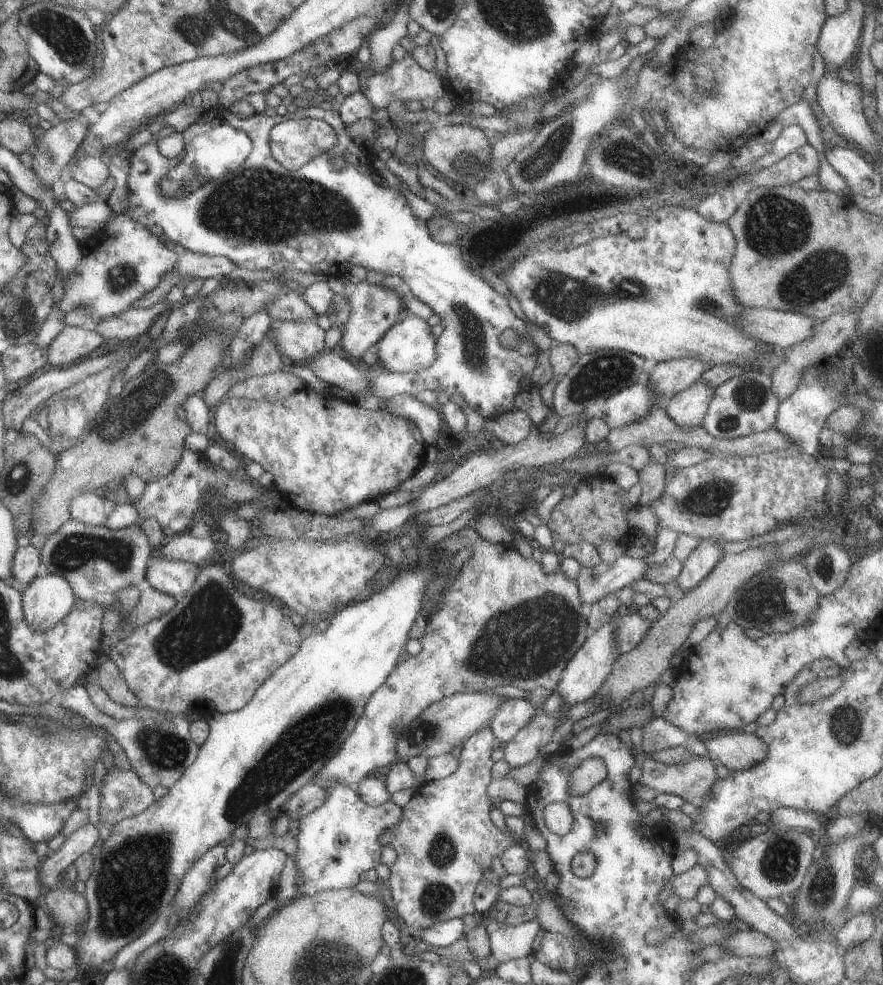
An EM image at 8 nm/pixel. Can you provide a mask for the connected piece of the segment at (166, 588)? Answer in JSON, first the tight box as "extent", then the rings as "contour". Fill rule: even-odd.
{"extent":[145,554,199,598],"contour":[[[151,554],[145,568],[145,586],[171,594],[175,598],[183,598],[195,582],[197,574],[199,570],[191,562],[177,562]]]}

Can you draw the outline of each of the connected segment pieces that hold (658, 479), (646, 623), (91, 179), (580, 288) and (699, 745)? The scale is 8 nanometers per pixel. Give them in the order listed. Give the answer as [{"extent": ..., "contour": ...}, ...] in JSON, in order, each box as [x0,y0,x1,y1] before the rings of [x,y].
[{"extent":[637,458,667,508],"contour":[[[649,458],[649,462],[637,472],[639,474],[637,484],[641,488],[637,508],[651,506],[651,502],[655,502],[661,496],[665,488],[665,470],[667,470],[667,464],[659,464],[653,458]]]},{"extent":[617,610,651,654],"contour":[[[635,610],[625,612],[625,616],[617,622],[617,648],[621,654],[633,650],[643,638],[645,634],[649,634],[647,630],[651,628],[651,620],[643,618],[641,614],[637,614]]]},{"extent":[61,156,109,192],"contour":[[[75,156],[73,160],[67,162],[67,166],[61,172],[61,182],[75,180],[93,192],[109,178],[109,166],[103,158],[99,156]]]},{"extent":[503,204,777,374],"contour":[[[679,204],[679,206],[663,206],[663,208],[655,210],[655,212],[649,212],[649,216],[645,216],[645,222],[643,222],[643,236],[637,238],[637,240],[631,240],[623,232],[623,234],[615,234],[615,236],[613,234],[605,234],[605,236],[599,234],[597,238],[593,238],[589,242],[583,242],[579,246],[565,248],[565,250],[555,250],[553,246],[545,246],[541,250],[537,248],[537,250],[531,250],[529,254],[525,254],[523,258],[517,258],[503,276],[505,276],[505,288],[521,304],[521,310],[525,312],[525,318],[531,324],[541,326],[545,330],[545,334],[553,340],[553,344],[571,344],[571,346],[575,346],[579,356],[593,354],[597,350],[621,350],[621,352],[635,354],[635,356],[639,356],[643,360],[653,358],[653,360],[657,360],[657,364],[667,362],[667,360],[679,360],[679,358],[701,358],[701,360],[713,362],[713,366],[719,366],[719,364],[751,366],[753,364],[753,368],[757,372],[771,374],[771,370],[777,366],[777,350],[765,352],[763,344],[759,344],[753,338],[743,336],[737,330],[739,328],[737,320],[733,320],[739,314],[739,304],[737,304],[737,300],[733,296],[733,290],[729,290],[729,274],[727,274],[733,252],[735,252],[735,236],[733,236],[731,228],[725,222],[723,224],[711,222],[707,218],[701,218],[701,214],[697,214],[695,208],[683,208]]]},{"extent":[641,718,707,758],"contour":[[[653,718],[649,724],[643,726],[641,748],[645,754],[651,754],[655,750],[667,750],[667,748],[683,748],[689,750],[691,756],[701,756],[701,758],[707,756],[701,736],[687,734],[685,730],[673,726],[665,718]]]}]

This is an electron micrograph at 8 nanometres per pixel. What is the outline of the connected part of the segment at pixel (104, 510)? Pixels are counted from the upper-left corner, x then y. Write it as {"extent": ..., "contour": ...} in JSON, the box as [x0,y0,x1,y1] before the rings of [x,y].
{"extent":[69,492,113,526],"contour":[[[81,492],[69,504],[71,520],[89,526],[103,526],[111,512],[113,512],[113,502],[105,502],[97,492]]]}

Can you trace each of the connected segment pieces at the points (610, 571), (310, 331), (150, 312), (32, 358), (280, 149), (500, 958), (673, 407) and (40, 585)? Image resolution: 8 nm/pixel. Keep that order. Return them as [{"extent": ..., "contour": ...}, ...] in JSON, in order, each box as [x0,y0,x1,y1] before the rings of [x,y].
[{"extent":[575,554,649,608],"contour":[[[623,554],[611,564],[599,562],[597,566],[581,568],[575,578],[575,584],[579,588],[583,608],[589,608],[597,600],[613,594],[615,590],[629,586],[633,580],[641,580],[645,576],[645,570],[649,568],[649,564],[645,560],[647,560],[647,556],[631,558],[631,556]]]},{"extent":[271,318,325,364],"contour":[[[315,318],[307,322],[271,322],[271,340],[275,342],[279,354],[289,362],[289,364],[303,364],[311,356],[317,356],[319,352],[325,350],[323,346],[323,332]]]},{"extent":[95,300,173,340],"contour":[[[167,300],[163,302],[157,302],[155,306],[151,308],[129,308],[121,314],[117,314],[115,318],[109,318],[109,320],[103,320],[95,326],[95,332],[99,332],[103,338],[117,338],[117,340],[137,340],[137,338],[143,338],[151,324],[155,324],[161,316],[169,316],[173,306],[167,304]]]},{"extent":[1,342,49,384],"contour":[[[35,342],[25,344],[25,346],[9,346],[1,354],[1,366],[3,366],[3,374],[5,374],[7,384],[11,384],[11,382],[25,384],[35,374],[49,368],[47,348],[37,346]]]},{"extent":[271,118,337,170],"contour":[[[293,118],[271,128],[271,158],[287,170],[297,170],[337,142],[335,130],[323,118]]]},{"extent":[483,920,539,964],"contour":[[[495,920],[483,922],[489,936],[491,956],[499,964],[507,964],[509,960],[521,960],[531,954],[531,942],[539,932],[537,922],[521,922],[517,926],[501,926]]]},{"extent":[665,380,715,428],"contour":[[[697,380],[693,382],[689,388],[677,392],[665,406],[665,412],[669,414],[669,418],[673,422],[677,422],[679,426],[691,426],[697,428],[703,418],[705,412],[709,408],[711,398],[715,396],[715,388],[705,382],[705,380]]]},{"extent":[21,574,75,632],"contour":[[[37,574],[21,592],[23,616],[29,626],[45,632],[57,626],[75,606],[75,596],[67,580],[57,574]]]}]

